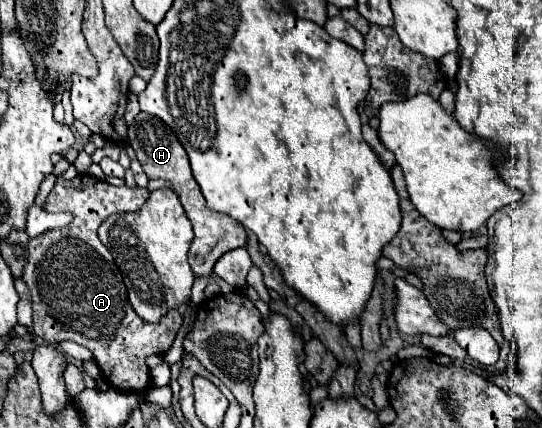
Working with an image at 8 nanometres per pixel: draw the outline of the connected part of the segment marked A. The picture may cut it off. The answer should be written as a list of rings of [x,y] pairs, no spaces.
[[[77,175],[71,181],[57,177],[55,187],[49,193],[43,209],[47,213],[69,211],[73,215],[73,221],[67,227],[61,227],[57,231],[45,231],[45,233],[29,239],[29,257],[27,257],[27,265],[23,267],[23,281],[27,283],[27,287],[31,291],[31,299],[33,299],[33,331],[35,331],[35,335],[39,335],[41,339],[45,339],[49,343],[75,341],[75,343],[81,343],[83,347],[91,349],[97,365],[103,371],[105,381],[113,389],[131,391],[131,393],[143,393],[149,389],[151,379],[149,379],[149,369],[145,365],[145,359],[147,359],[147,355],[153,355],[153,353],[161,355],[161,353],[169,351],[169,347],[173,345],[173,339],[183,323],[183,317],[177,309],[173,309],[173,311],[169,311],[169,315],[165,315],[165,319],[161,319],[161,323],[145,323],[145,319],[141,319],[133,311],[133,307],[127,299],[123,275],[115,267],[109,249],[99,241],[97,227],[111,213],[125,211],[125,209],[127,211],[141,209],[141,205],[147,201],[147,195],[149,195],[149,191],[145,187],[135,187],[135,189],[131,189],[127,185],[113,187],[91,175]]]

